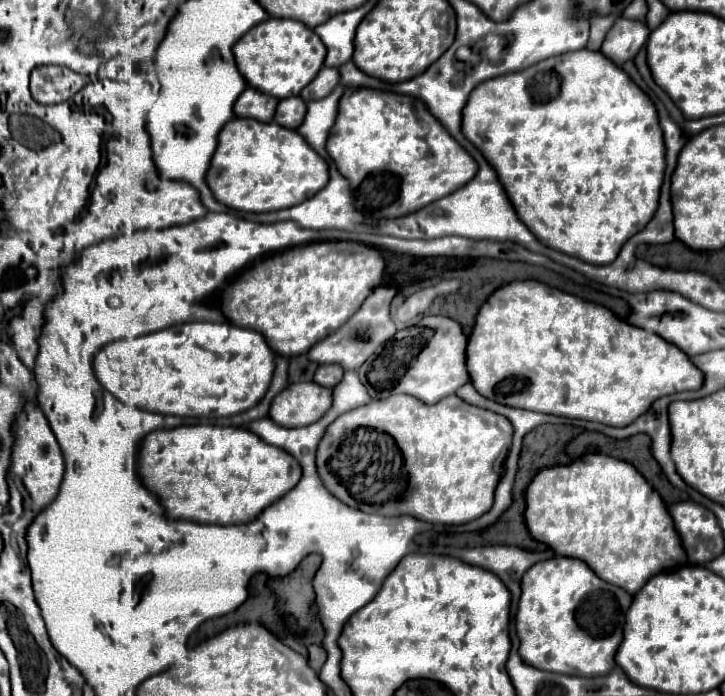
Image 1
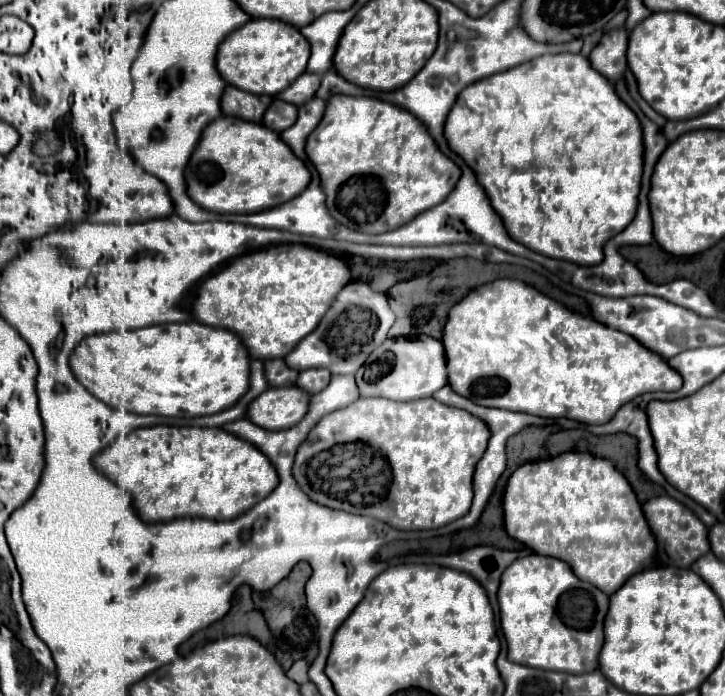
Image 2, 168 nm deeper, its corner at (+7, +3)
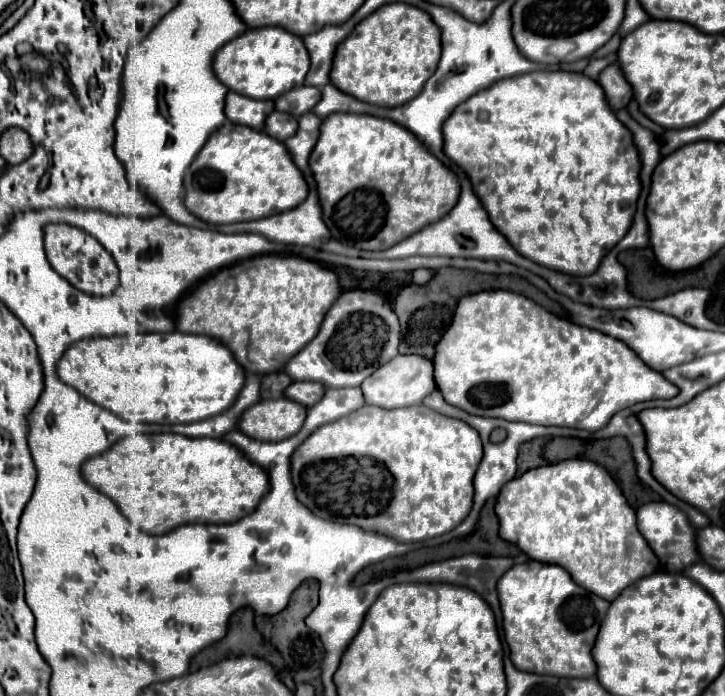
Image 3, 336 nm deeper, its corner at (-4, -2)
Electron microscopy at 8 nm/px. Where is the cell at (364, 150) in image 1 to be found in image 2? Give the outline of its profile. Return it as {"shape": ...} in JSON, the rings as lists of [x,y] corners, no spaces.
{"shape":[[[332,95],[320,125],[308,137],[306,153],[320,173],[330,215],[338,223],[362,233],[384,233],[412,221],[418,213],[442,203],[460,179],[460,167],[438,149],[418,117],[374,97]]]}

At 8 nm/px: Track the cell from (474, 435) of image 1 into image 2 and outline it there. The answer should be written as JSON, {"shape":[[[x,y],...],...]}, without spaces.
{"shape":[[[360,397],[352,405],[338,409],[316,423],[306,441],[298,447],[292,471],[302,491],[316,503],[374,517],[394,529],[438,529],[468,513],[474,497],[474,467],[486,453],[488,439],[490,429],[484,421],[464,409],[444,405],[434,397],[406,403]]]}

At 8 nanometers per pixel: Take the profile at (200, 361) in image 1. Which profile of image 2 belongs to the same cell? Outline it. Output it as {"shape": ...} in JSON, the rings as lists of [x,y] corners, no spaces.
{"shape":[[[198,321],[152,325],[134,331],[100,333],[80,341],[70,357],[70,367],[76,379],[100,401],[110,407],[132,411],[140,415],[164,415],[164,417],[200,417],[220,413],[238,403],[248,391],[250,353],[242,339],[228,331],[210,327]]]}

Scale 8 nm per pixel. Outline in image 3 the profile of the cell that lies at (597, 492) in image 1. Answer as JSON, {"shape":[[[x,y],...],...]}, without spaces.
{"shape":[[[563,460],[529,470],[519,478],[509,480],[499,490],[495,514],[499,518],[499,536],[505,542],[517,544],[519,550],[531,560],[559,564],[569,572],[575,584],[603,596],[603,600],[611,602],[623,588],[659,569],[657,556],[651,552],[649,544],[635,526],[635,510],[627,504],[607,470],[591,460]]]}

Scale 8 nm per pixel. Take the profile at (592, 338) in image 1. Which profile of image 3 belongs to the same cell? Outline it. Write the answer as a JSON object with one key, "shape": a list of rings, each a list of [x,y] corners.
{"shape":[[[483,290],[459,298],[453,320],[439,340],[439,348],[435,348],[433,362],[437,390],[449,404],[469,414],[541,426],[567,426],[587,432],[601,430],[621,408],[651,398],[673,398],[679,392],[659,372],[645,368],[621,340],[563,320],[509,290]]]}

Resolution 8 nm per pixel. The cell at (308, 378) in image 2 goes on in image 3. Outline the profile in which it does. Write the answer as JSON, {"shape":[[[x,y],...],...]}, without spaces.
{"shape":[[[291,382],[285,388],[283,396],[289,398],[289,400],[293,398],[297,404],[303,404],[305,408],[309,408],[309,406],[313,406],[315,402],[319,402],[323,398],[323,390],[325,388],[317,382]]]}

